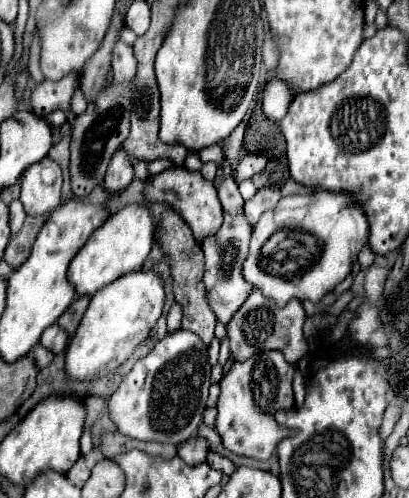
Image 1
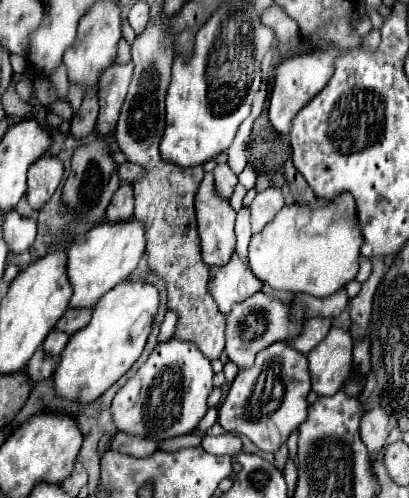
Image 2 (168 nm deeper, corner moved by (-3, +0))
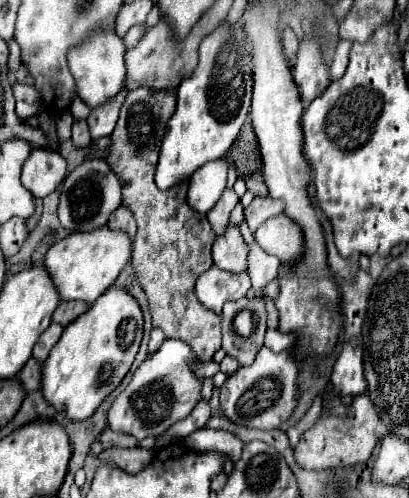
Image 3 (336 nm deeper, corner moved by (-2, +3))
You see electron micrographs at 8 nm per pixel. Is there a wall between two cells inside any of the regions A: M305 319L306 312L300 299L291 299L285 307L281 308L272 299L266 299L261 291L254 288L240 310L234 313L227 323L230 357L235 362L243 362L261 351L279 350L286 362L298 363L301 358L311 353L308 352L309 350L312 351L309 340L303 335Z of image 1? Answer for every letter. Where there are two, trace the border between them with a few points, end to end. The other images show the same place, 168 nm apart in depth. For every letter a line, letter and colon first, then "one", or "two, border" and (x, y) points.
A: one

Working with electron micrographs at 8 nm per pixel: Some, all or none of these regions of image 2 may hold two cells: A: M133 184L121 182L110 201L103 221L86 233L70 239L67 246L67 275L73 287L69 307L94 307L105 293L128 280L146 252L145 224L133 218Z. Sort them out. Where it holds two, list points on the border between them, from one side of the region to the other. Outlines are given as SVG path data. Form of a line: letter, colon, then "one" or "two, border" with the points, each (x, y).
A: two, border (132, 218), (113, 222), (104, 219)

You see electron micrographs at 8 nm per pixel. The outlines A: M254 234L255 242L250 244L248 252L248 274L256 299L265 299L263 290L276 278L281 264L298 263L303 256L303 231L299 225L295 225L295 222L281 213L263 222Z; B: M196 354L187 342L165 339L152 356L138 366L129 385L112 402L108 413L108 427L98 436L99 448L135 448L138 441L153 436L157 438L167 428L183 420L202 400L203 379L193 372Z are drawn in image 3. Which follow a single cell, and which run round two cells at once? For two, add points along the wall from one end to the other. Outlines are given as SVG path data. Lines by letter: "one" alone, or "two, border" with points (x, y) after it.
A: two, border (254, 242), (268, 253), (274, 255), (281, 263)
B: two, border (108, 427), (115, 431), (132, 435), (138, 440)

